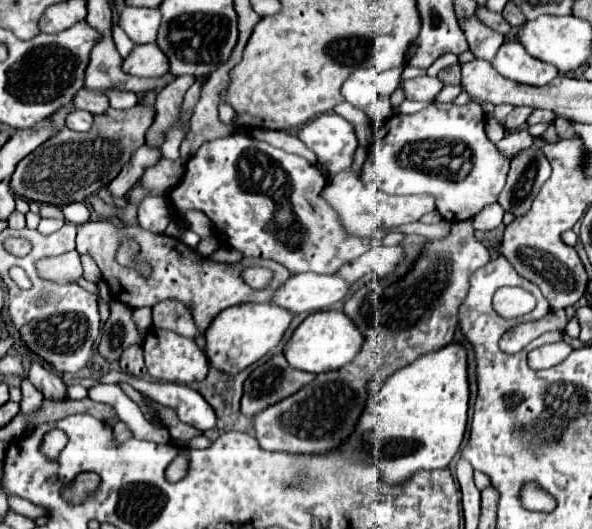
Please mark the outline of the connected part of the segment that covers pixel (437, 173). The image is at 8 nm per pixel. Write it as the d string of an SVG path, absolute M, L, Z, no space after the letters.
M474 101L462 107L432 103L414 115L396 113L388 119L386 135L372 145L362 177L366 185L374 185L384 193L430 193L446 221L472 219L486 205L498 201L510 167L510 157L486 137L484 125L486 115Z

